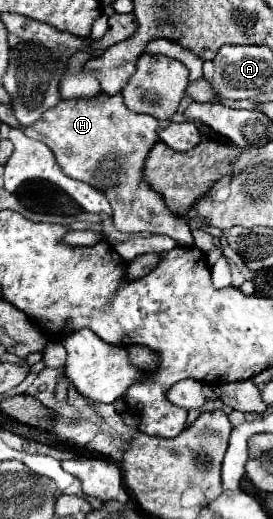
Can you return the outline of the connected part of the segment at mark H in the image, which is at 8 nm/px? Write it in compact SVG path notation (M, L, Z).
M99 93L91 99L59 101L59 105L45 111L37 123L25 127L25 135L45 143L67 177L97 187L97 191L109 199L117 231L167 235L189 247L193 245L193 237L187 219L175 217L167 209L161 195L151 191L143 179L145 159L151 147L159 141L157 129L165 125L167 121L153 119L151 115L137 115L125 109L121 93Z

